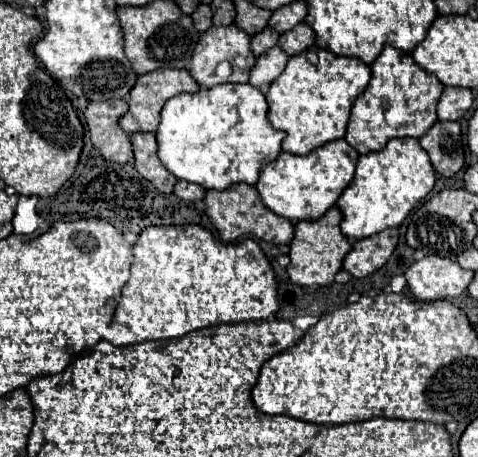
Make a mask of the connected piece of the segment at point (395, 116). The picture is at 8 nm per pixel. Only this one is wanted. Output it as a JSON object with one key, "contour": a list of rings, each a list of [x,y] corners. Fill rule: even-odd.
{"contour":[[[393,46],[383,48],[379,58],[371,64],[371,72],[369,86],[353,102],[345,134],[345,140],[359,154],[381,150],[393,138],[421,138],[437,122],[437,102],[445,88],[435,74],[419,68],[413,56]]]}

